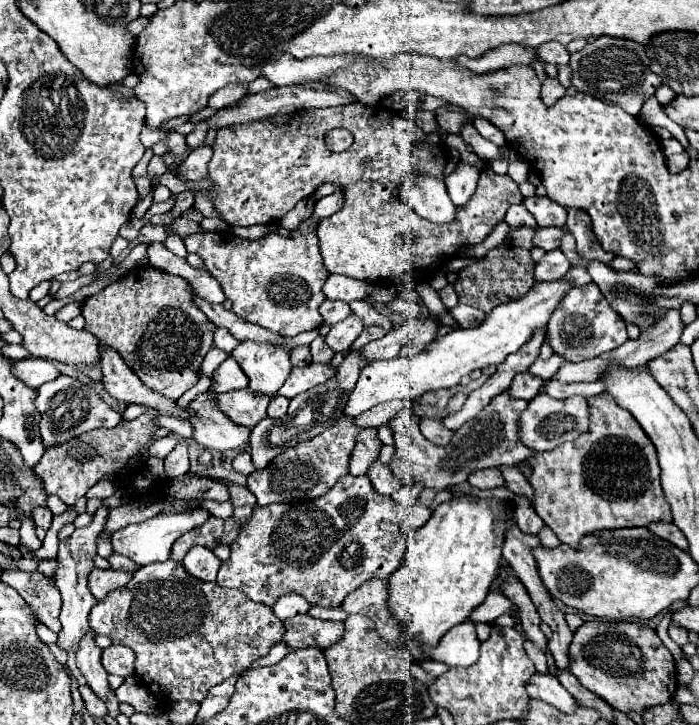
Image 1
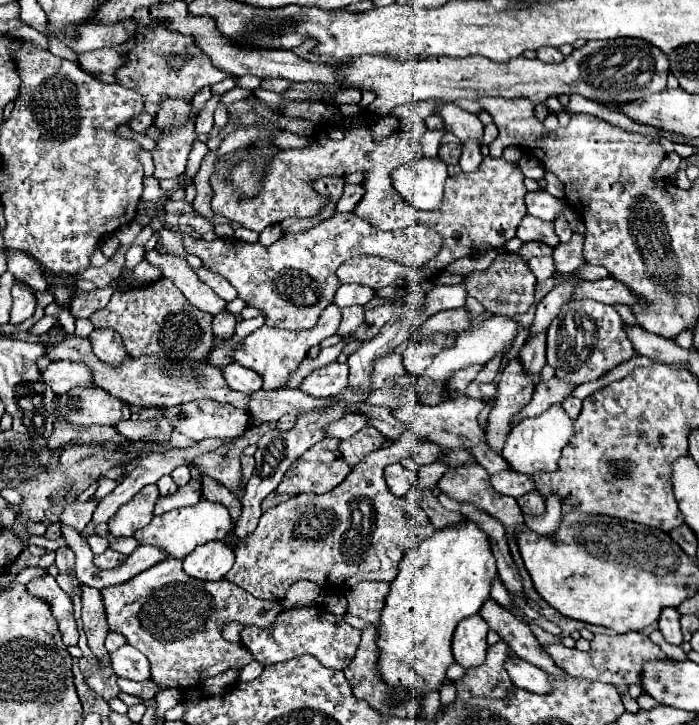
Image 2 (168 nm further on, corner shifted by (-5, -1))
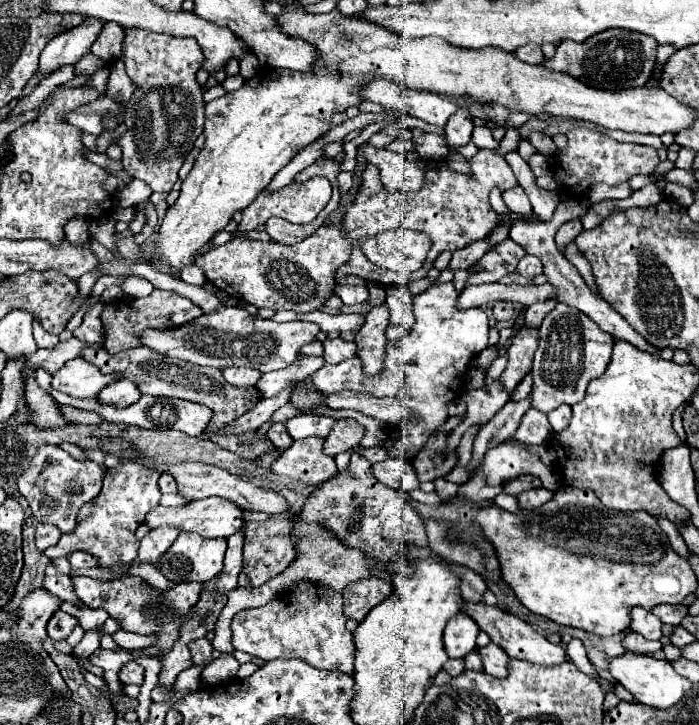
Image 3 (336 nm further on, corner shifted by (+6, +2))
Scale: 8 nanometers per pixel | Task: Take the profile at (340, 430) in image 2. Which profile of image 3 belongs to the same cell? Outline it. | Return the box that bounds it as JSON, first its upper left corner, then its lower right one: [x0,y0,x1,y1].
[287,415,335,439]

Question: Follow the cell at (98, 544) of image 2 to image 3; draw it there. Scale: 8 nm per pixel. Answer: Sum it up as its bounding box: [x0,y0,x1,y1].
[19,445,103,533]

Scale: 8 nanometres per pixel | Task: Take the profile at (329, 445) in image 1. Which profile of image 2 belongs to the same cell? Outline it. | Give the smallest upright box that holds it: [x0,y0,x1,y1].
[278,438,350,494]

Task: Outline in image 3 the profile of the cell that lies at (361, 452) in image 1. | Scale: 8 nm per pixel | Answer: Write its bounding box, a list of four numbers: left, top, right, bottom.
[323,419,365,457]

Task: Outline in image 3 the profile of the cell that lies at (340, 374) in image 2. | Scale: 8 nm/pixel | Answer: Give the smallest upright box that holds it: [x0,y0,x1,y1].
[311,283,489,459]

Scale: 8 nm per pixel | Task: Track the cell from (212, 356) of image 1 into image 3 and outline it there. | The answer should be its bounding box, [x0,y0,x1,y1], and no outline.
[35,368,213,437]

